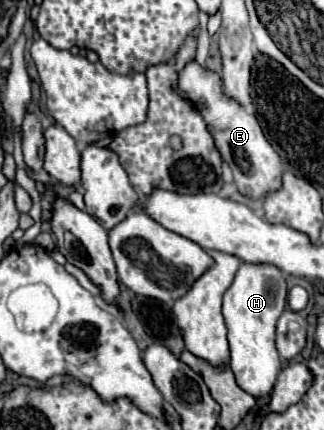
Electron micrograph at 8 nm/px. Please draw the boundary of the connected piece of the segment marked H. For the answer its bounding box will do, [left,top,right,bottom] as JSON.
[224,263,286,397]

